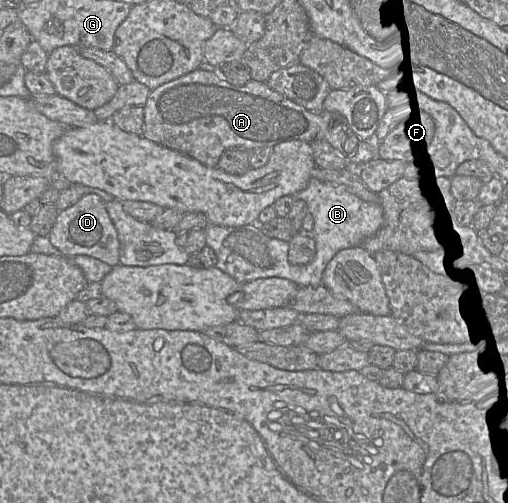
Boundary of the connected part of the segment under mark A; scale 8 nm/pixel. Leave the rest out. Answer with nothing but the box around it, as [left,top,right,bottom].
[143,67,376,167]

